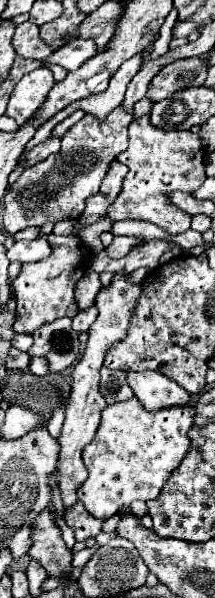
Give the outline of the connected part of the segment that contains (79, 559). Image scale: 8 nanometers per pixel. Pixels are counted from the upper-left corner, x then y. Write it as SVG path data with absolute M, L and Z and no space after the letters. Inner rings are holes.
M94 545L94 547L86 547L86 549L82 549L82 551L74 551L72 553L72 569L76 569L76 567L84 567L86 565L86 561L92 557L92 553L98 549L98 545Z

